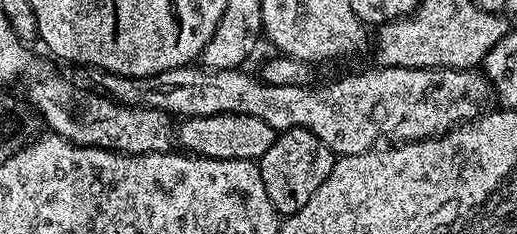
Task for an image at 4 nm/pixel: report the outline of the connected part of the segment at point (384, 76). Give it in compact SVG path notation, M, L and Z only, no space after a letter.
M191 65L168 69L159 75L148 77L124 77L97 69L89 72L95 88L101 89L110 98L129 107L147 107L153 111L164 111L174 117L208 117L210 114L247 114L267 122L278 133L299 127L316 133L324 145L335 156L355 155L371 150L383 140L395 144L415 143L418 139L432 139L446 134L447 131L470 120L478 118L491 106L492 88L485 74L478 69L461 71L455 67L384 67L374 65L371 71L362 71L359 75L346 75L335 83L326 83L323 87L307 85L268 85L245 75L245 70L211 71L209 67Z

